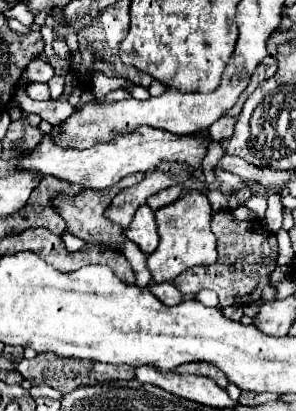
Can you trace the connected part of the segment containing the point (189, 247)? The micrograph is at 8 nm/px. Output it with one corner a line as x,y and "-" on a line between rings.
192,191
180,197
176,203
156,211
156,227
160,243
156,251
148,255
148,269
152,273
154,283
170,281
194,265
212,265
216,261
216,237
210,231
210,221
212,221
212,207
206,195
198,191

